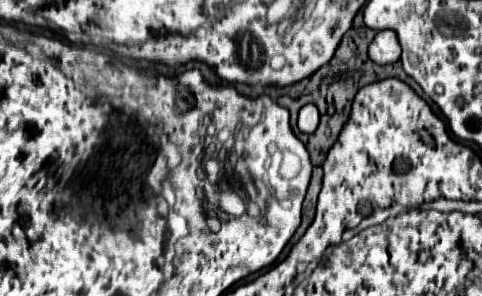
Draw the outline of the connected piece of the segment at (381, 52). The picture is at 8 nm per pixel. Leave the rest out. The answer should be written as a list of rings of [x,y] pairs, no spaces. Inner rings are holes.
[[[380,31],[370,43],[370,59],[378,65],[392,65],[400,59],[400,45],[394,31]]]

